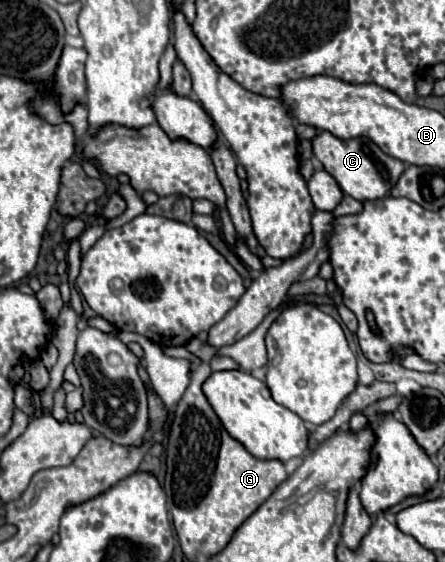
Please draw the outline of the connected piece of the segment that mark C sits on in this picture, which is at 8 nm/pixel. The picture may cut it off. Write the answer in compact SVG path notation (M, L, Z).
M320 132L312 138L312 152L324 166L328 174L336 178L342 192L356 200L378 200L384 198L404 172L404 164L388 154L384 154L370 138L358 136L350 140L340 140L330 132Z

